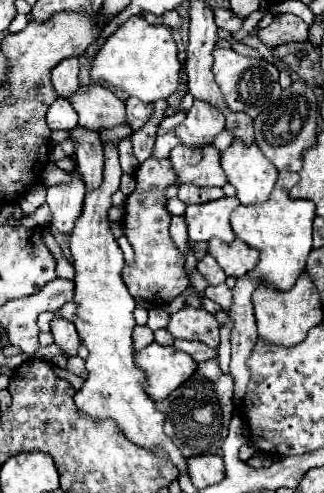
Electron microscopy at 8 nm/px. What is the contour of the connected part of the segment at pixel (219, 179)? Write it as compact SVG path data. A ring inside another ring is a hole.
M176 146L170 152L170 162L176 172L176 186L224 186L226 174L222 174L220 154L206 146L206 150L190 150L188 146Z

